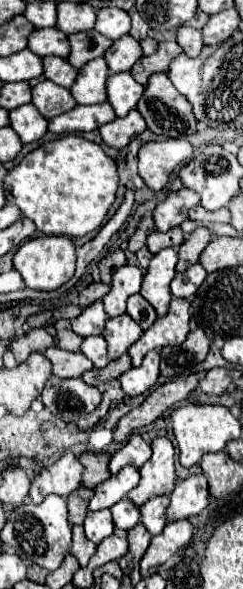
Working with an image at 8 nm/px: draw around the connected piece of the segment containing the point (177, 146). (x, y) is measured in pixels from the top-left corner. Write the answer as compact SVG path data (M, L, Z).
M183 138L145 142L137 154L139 176L151 190L159 192L167 184L169 174L177 166L189 162L191 158L193 158L193 146Z

